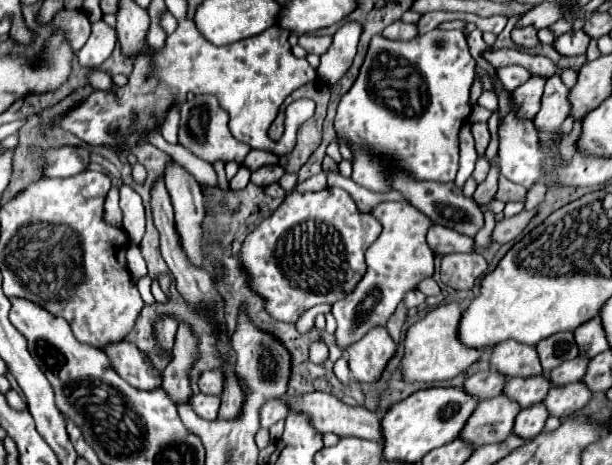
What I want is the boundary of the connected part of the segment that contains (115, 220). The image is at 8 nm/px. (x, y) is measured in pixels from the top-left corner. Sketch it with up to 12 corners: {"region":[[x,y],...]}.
{"region":[[111,187],[103,218],[117,228],[123,226],[119,190]]}

